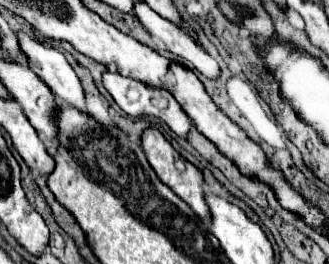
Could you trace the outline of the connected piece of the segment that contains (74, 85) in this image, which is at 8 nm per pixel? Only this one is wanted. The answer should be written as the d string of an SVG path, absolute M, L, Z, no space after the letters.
M16 32L16 36L18 36L22 52L26 52L30 60L32 72L36 72L48 84L48 88L60 98L62 104L74 106L76 110L90 116L80 78L76 76L74 68L64 58L64 54L56 50L54 46L44 46L22 32Z

